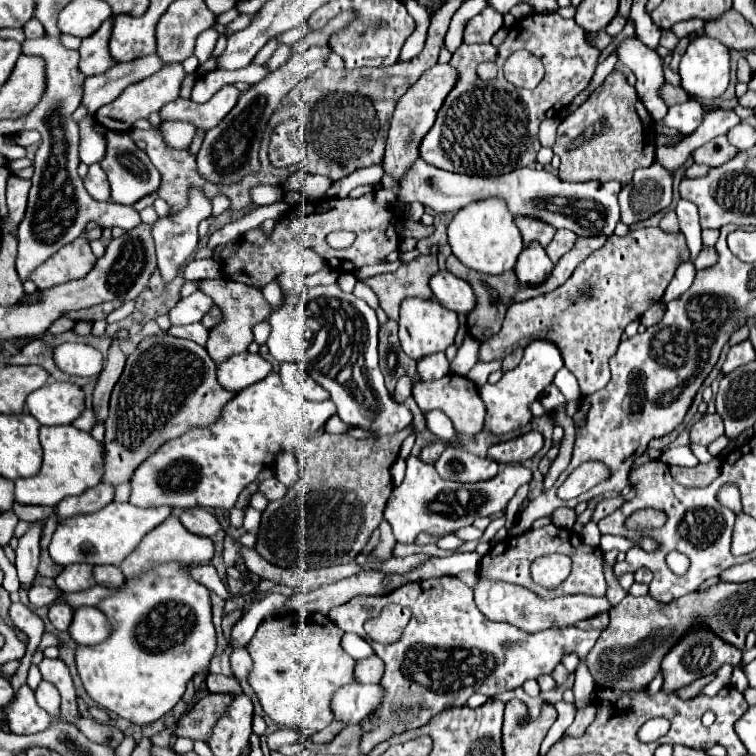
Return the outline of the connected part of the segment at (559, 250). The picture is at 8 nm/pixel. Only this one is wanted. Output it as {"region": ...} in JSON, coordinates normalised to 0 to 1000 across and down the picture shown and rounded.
{"region":[[[737,304],[734,315],[729,317],[729,323],[721,328],[724,339],[729,341],[729,347],[737,347],[745,336],[750,336],[758,328],[761,317],[763,317],[763,312],[755,304]]]}

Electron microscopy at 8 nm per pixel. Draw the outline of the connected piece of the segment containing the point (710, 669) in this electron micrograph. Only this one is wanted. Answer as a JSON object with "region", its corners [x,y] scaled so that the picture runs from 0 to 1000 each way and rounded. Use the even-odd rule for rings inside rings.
{"region":[[[919,833],[914,839],[909,839],[880,870],[877,870],[877,878],[874,878],[874,886],[877,886],[877,915],[893,915],[909,905],[914,905],[917,899],[927,897],[927,894],[935,894],[935,892],[943,892],[948,889],[956,878],[967,878],[967,881],[978,881],[980,876],[980,860],[956,849],[954,844],[948,844],[946,839],[940,839],[938,833]]]}

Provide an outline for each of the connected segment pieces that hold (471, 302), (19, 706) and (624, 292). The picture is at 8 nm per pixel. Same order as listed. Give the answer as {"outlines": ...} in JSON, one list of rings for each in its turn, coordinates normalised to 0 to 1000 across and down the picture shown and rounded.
{"outlines":[[[[589,357],[578,360],[570,368],[567,378],[573,384],[575,397],[583,405],[589,405],[589,407],[594,407],[594,410],[599,410],[604,415],[618,418],[631,405],[631,394],[628,394],[626,381],[615,370],[599,365],[597,360],[589,360]]],[[[36,905],[25,910],[25,918],[9,934],[7,950],[9,950],[12,966],[17,971],[57,968],[70,955],[70,947],[49,931],[46,913],[41,913]]],[[[835,302],[827,312],[806,312],[800,325],[771,344],[755,368],[737,384],[681,399],[668,418],[660,442],[636,452],[636,479],[663,476],[676,463],[705,450],[726,450],[739,458],[747,484],[761,495],[769,524],[779,524],[803,511],[806,474],[813,468],[829,429],[845,423],[866,399],[877,394],[901,344],[911,344],[903,307],[888,310],[869,302]]]]}

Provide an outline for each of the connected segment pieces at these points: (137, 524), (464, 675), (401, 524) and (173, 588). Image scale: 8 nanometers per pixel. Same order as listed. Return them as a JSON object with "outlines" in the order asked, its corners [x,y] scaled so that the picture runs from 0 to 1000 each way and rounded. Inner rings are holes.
{"outlines":[[[[147,664],[131,677],[115,680],[115,683],[99,683],[91,685],[86,693],[78,693],[70,714],[65,720],[65,733],[73,746],[94,749],[94,746],[149,746],[157,749],[187,717],[187,712],[200,704],[205,696],[210,696],[221,683],[226,680],[224,669],[210,672],[181,672],[171,664],[157,667]]],[[[602,762],[544,770],[525,778],[515,788],[464,791],[464,796],[443,802],[443,807],[435,810],[435,817],[451,833],[483,844],[496,865],[509,876],[509,892],[504,899],[504,907],[509,910],[509,929],[499,942],[480,952],[480,997],[520,971],[565,958],[583,939],[612,934],[626,915],[655,923],[663,915],[687,910],[700,897],[729,892],[734,881],[742,878],[745,865],[761,862],[771,873],[792,844],[792,833],[774,836],[763,828],[694,839],[676,825],[649,823],[628,802],[626,780]],[[512,796],[522,796],[544,807],[541,825],[536,828],[530,844],[520,852],[496,849],[480,833],[480,825],[488,817],[501,815]],[[480,799],[491,799],[493,807],[480,810]]],[[[549,603],[538,606],[538,624],[528,643],[520,646],[517,659],[509,669],[509,688],[517,693],[520,709],[525,717],[544,720],[554,704],[567,706],[589,706],[607,701],[612,696],[623,696],[628,685],[634,683],[652,683],[668,675],[673,661],[681,656],[681,651],[702,638],[702,619],[697,616],[679,616],[668,614],[663,616],[660,627],[642,638],[628,640],[612,640],[612,638],[597,638],[586,635],[575,616],[557,611]]],[[[213,746],[163,772],[163,778],[134,794],[131,807],[144,817],[149,839],[128,854],[102,854],[102,886],[107,902],[131,934],[179,958],[197,958],[221,944],[242,921],[247,902],[258,892],[274,892],[287,860],[284,828],[279,820],[276,780],[239,757],[242,746]]]]}

